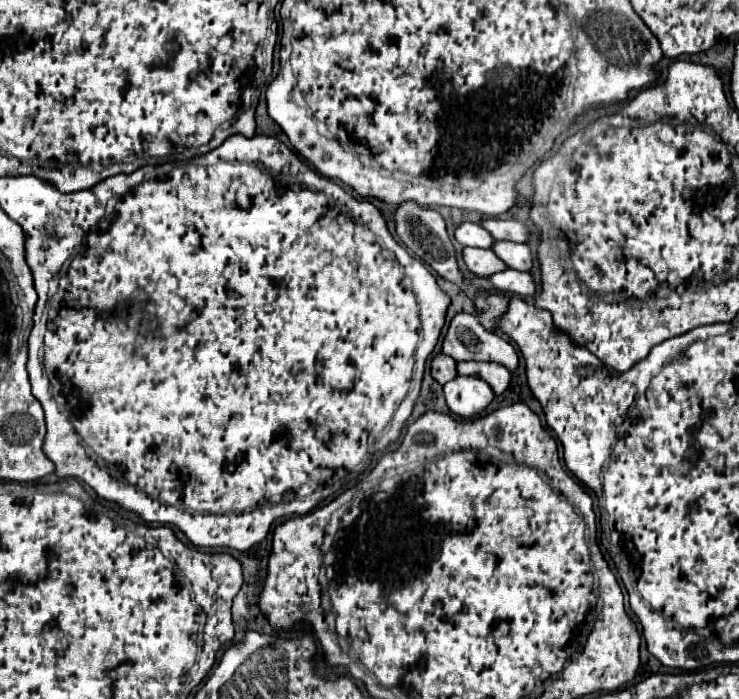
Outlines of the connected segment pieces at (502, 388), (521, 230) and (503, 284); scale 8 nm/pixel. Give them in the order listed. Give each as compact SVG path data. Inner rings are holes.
M458 362L458 374L460 376L478 376L490 384L496 396L504 394L510 386L512 374L506 372L500 364L486 364L486 362Z
M488 218L482 222L482 226L496 238L496 240L512 240L512 242L528 242L530 240L530 228L518 220L500 220L500 218Z
M504 270L496 272L490 282L496 286L500 292L508 294L518 294L518 296L534 296L536 294L536 282L530 272L518 272L518 270Z

